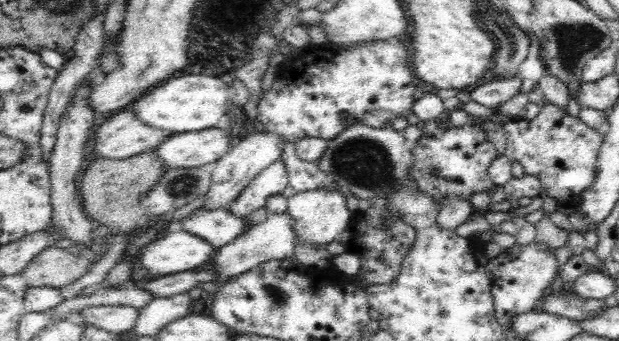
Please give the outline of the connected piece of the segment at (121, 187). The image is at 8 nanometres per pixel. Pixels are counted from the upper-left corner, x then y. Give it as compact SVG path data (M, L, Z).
M151 151L121 160L91 158L90 164L79 172L77 184L84 213L92 223L105 225L113 235L123 235L152 219L139 206L145 193L152 189L164 173L164 163Z

